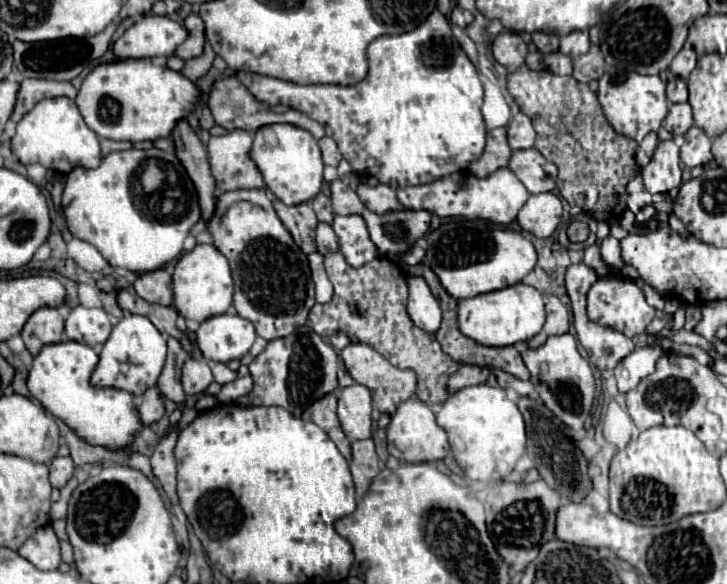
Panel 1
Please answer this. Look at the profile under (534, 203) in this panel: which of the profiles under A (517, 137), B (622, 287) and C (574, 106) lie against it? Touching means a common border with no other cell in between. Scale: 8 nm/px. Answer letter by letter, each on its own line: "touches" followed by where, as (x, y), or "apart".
A: apart
B: apart
C: touches (559, 195)

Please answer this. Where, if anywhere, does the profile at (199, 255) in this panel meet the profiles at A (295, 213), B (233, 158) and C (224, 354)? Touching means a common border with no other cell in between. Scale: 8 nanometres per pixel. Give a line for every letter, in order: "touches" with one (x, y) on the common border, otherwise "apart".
A: apart
B: apart
C: touches (212, 316)

